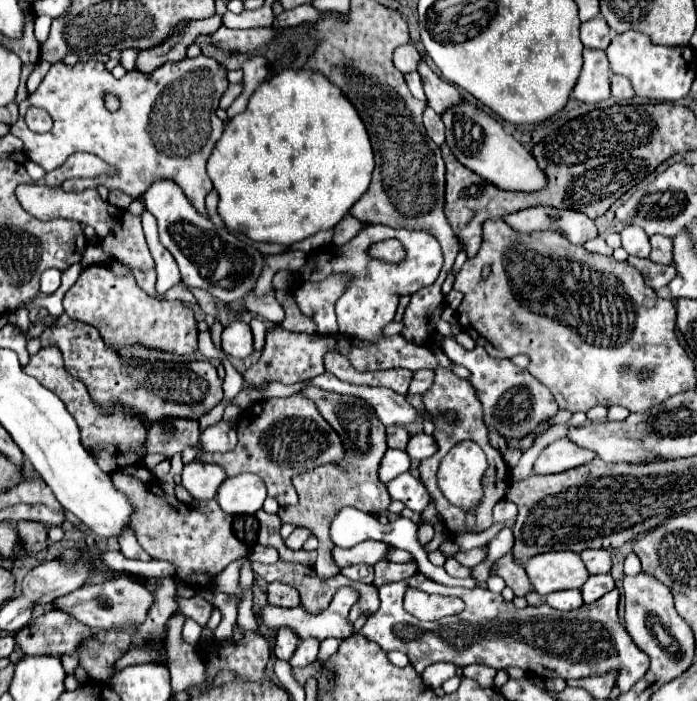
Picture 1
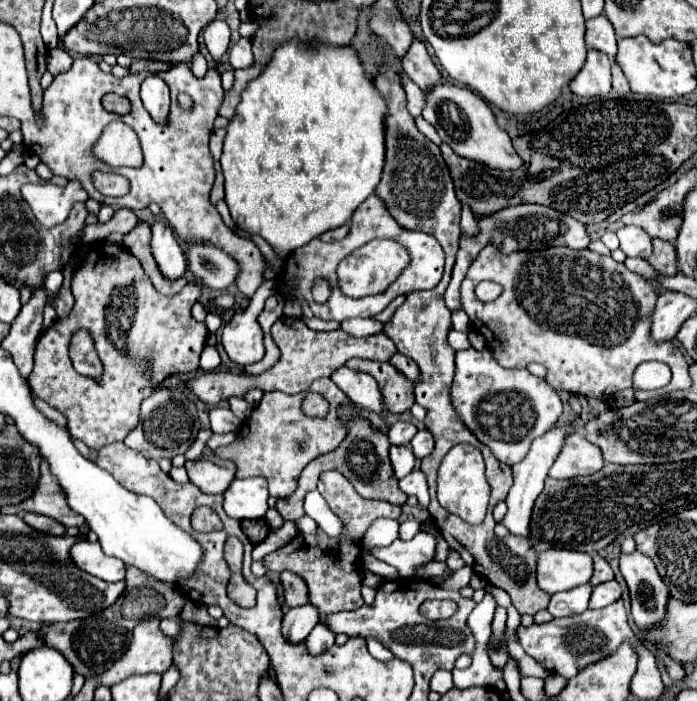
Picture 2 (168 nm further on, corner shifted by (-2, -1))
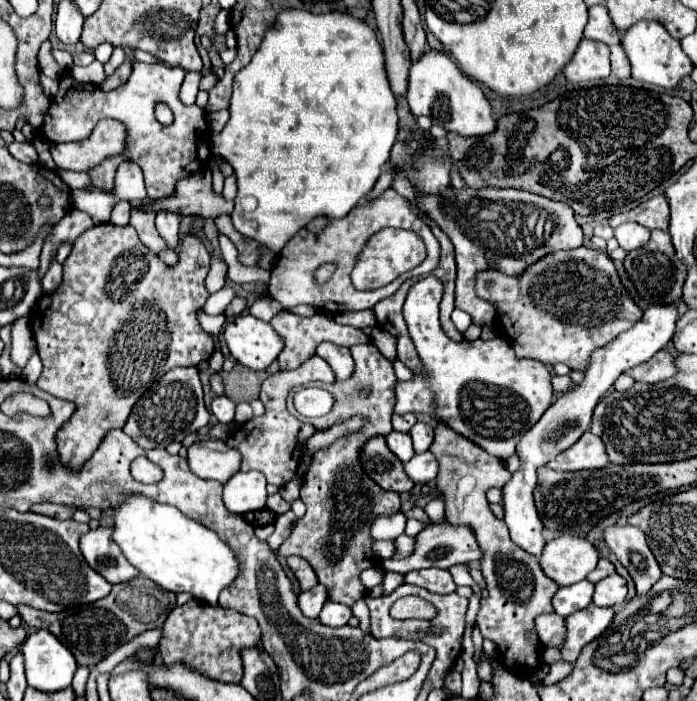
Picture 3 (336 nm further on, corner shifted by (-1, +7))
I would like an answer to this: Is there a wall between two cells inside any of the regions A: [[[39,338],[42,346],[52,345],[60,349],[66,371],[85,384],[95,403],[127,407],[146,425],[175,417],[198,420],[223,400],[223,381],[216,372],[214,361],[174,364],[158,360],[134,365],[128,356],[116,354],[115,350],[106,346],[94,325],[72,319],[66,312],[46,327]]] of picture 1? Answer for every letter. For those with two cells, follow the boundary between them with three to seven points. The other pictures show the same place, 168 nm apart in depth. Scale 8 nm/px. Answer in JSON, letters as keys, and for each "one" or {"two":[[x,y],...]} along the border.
{"A":"one"}

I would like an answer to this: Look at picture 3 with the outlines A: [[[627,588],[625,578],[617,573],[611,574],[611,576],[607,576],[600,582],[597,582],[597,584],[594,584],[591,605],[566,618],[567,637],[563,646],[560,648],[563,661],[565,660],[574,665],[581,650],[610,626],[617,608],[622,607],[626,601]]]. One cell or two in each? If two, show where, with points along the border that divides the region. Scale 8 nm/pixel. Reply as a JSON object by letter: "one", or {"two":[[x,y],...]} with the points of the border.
{"A":{"two":[[592,604],[604,607],[616,609]]}}

